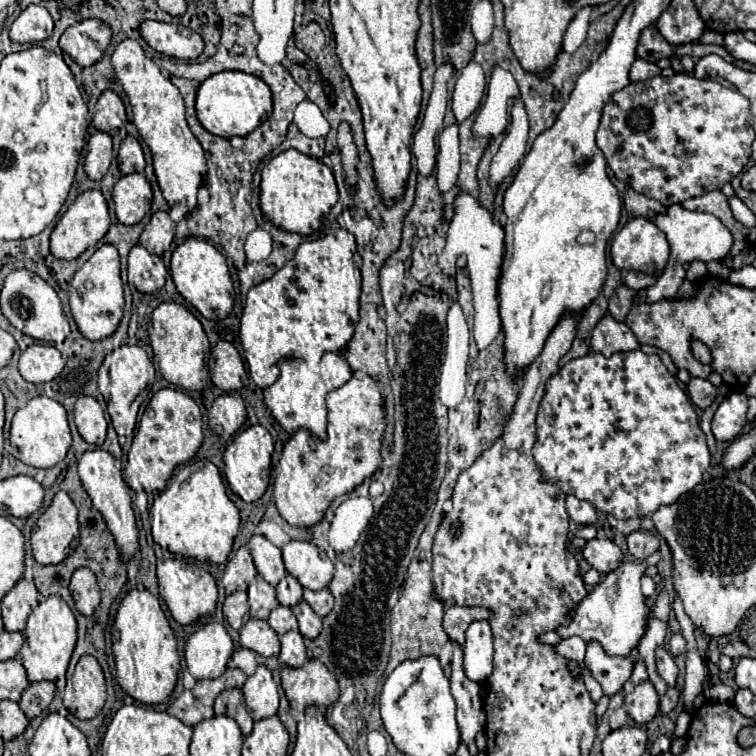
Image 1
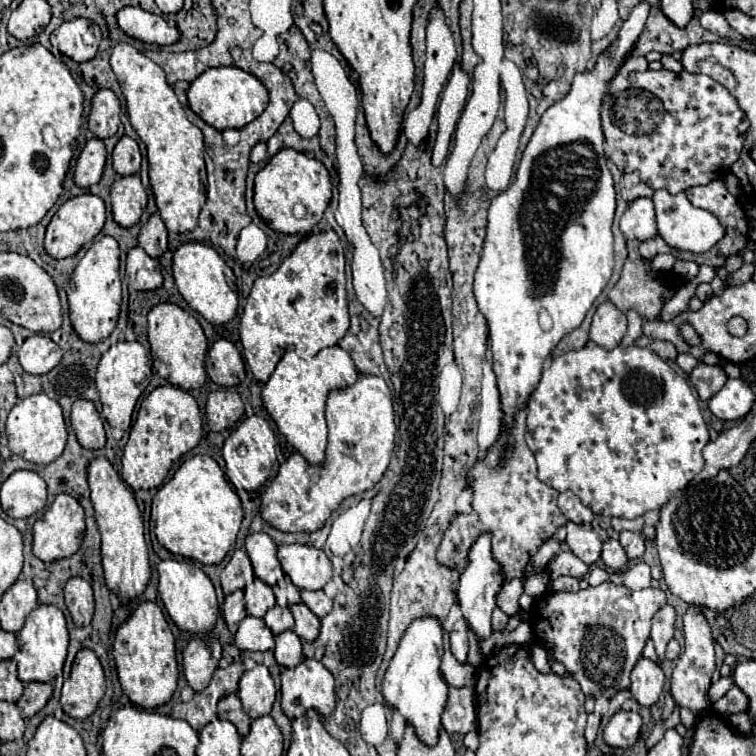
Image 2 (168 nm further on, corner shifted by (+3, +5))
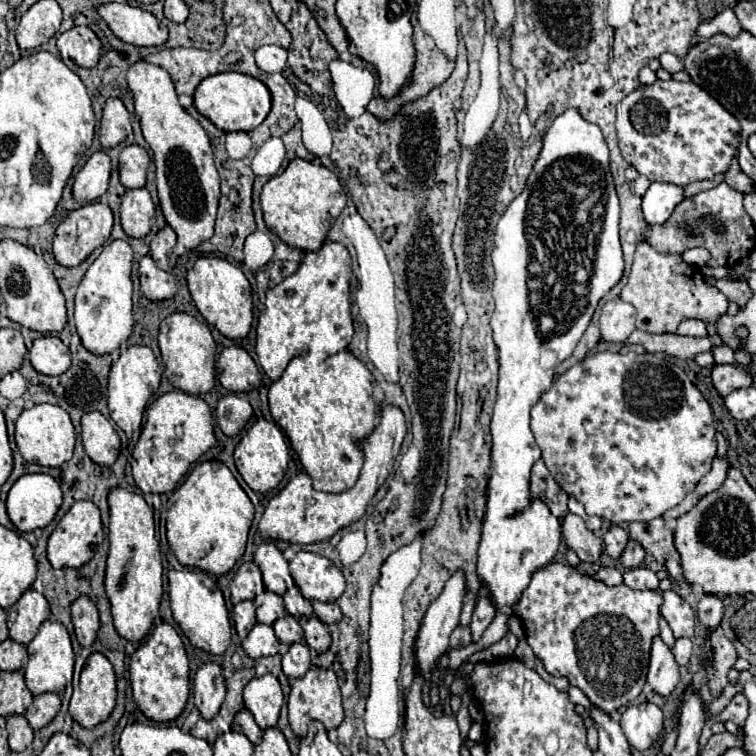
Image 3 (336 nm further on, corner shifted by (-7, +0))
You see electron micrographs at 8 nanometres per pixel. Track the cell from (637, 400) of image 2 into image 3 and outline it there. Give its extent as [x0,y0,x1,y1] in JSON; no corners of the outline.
[531,351,717,524]

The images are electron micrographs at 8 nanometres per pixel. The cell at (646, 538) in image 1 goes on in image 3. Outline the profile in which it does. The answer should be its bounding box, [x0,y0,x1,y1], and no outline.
[619,540,645,568]

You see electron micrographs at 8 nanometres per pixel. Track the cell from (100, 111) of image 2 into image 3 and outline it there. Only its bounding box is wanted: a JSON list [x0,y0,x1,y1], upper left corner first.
[99,98,133,148]

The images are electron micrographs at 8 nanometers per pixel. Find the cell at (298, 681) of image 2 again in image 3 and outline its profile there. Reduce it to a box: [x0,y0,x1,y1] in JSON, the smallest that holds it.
[287,666,343,736]

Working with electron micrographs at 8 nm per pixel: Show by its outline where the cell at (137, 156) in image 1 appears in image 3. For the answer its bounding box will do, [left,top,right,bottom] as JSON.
[119,144,149,188]

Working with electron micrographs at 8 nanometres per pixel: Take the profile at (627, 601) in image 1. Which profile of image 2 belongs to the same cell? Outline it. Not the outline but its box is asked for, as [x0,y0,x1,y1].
[601,539,627,571]

